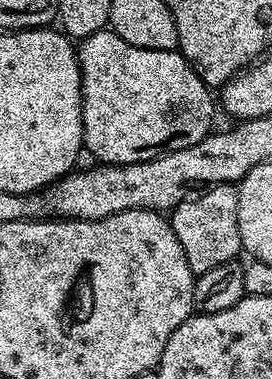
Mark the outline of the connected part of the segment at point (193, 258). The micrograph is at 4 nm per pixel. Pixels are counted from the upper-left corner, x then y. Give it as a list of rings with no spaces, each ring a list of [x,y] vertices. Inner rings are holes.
[[[237,185],[211,186],[205,192],[187,198],[174,207],[169,220],[172,232],[176,232],[176,240],[180,240],[180,248],[184,248],[188,268],[196,276],[212,272],[212,268],[220,268],[220,264],[225,262],[235,261],[243,253],[238,223]]]

